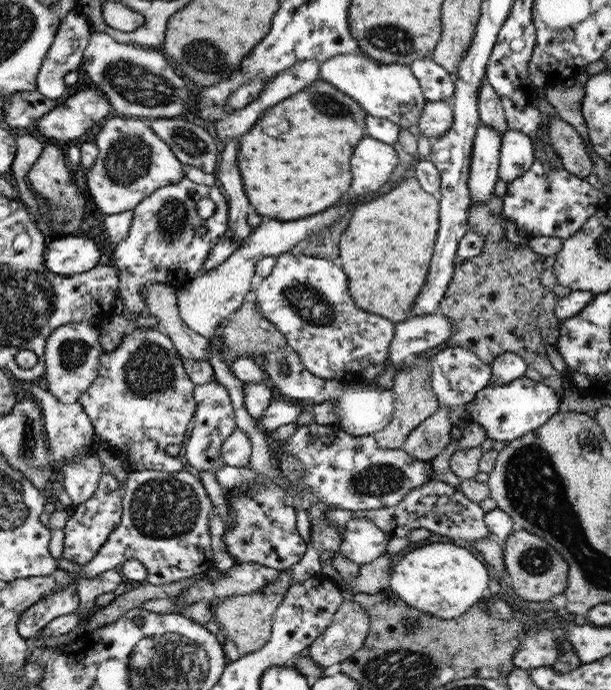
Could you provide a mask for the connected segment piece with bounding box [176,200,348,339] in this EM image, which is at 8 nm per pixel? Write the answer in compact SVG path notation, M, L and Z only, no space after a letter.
M346 200L342 204L330 208L328 212L296 220L296 222L266 222L260 224L248 236L242 247L238 247L224 261L224 263L208 270L208 273L198 274L190 280L183 281L176 288L177 306L180 318L182 318L194 332L212 339L216 335L216 327L234 314L243 302L251 296L252 286L249 284L255 274L255 264L265 256L277 257L288 253L298 243L306 238L316 235L322 228L326 228L330 222L334 222L338 216L344 216L348 212Z

